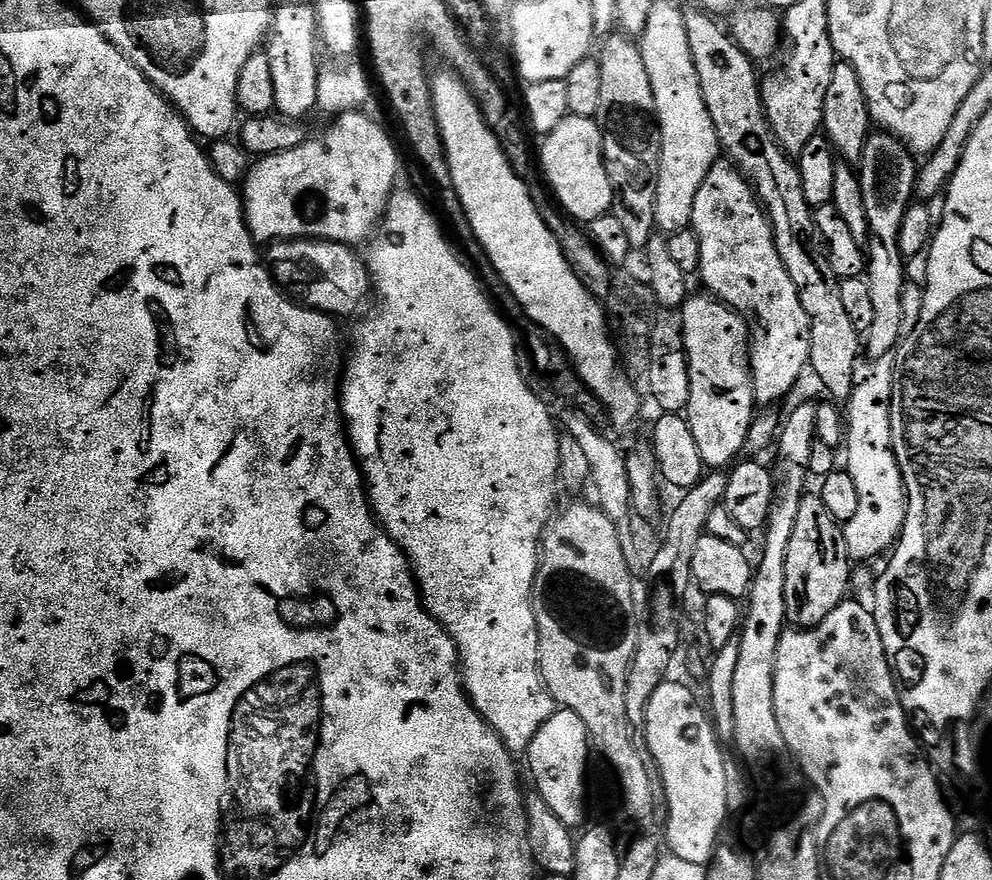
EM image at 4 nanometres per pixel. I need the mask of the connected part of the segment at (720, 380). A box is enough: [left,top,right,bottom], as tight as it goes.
[678,294,758,470]

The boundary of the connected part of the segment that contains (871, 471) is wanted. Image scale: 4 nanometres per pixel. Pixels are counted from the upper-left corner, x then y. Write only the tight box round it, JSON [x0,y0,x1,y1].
[843,358,908,562]

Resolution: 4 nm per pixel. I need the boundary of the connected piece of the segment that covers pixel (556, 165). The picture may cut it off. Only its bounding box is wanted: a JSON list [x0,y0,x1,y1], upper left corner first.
[538,114,612,222]

